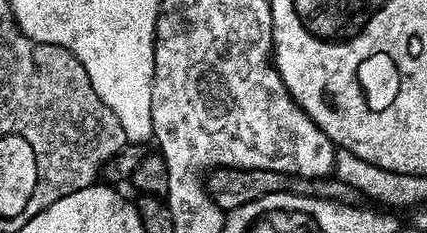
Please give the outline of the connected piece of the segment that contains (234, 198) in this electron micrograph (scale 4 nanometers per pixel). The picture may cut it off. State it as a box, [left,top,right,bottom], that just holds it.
[205,166,364,212]

